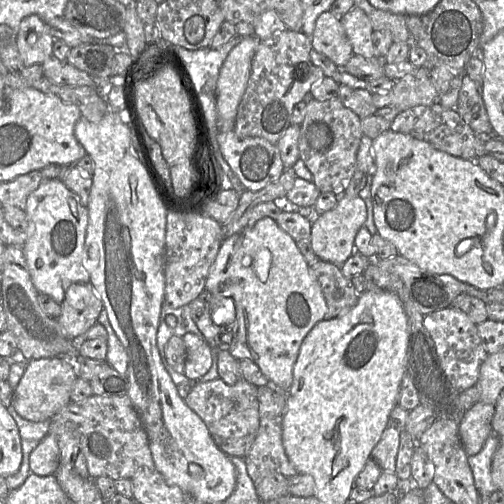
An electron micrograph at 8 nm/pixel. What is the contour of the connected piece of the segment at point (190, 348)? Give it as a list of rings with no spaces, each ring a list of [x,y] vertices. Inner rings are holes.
[[[186,333],[182,339],[187,350],[184,374],[191,380],[197,380],[204,376],[212,366],[212,349],[204,338],[196,334]]]

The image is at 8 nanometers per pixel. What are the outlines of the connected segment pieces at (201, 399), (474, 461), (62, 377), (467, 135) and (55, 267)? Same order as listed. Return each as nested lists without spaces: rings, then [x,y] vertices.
[[[221,378],[198,382],[184,399],[185,403],[204,421],[213,440],[228,457],[245,458],[259,430],[258,387],[244,379],[235,385],[226,384]]]
[[[495,431],[487,438],[483,448],[475,455],[468,456],[468,463],[472,470],[474,483],[480,496],[490,495],[498,488],[493,481],[492,460],[499,448],[500,439]]]
[[[68,357],[29,360],[14,390],[12,405],[15,411],[26,420],[39,422],[51,419],[71,402],[70,393],[76,379],[73,361]]]
[[[440,103],[430,106],[415,106],[399,112],[391,121],[390,130],[425,141],[435,149],[452,156],[477,161],[478,157],[476,157],[475,150],[476,134],[463,121],[456,110],[445,109]]]
[[[54,178],[43,179],[30,193],[25,212],[29,234],[22,249],[32,282],[39,293],[62,304],[66,289],[72,283],[90,283],[90,274],[85,267],[85,259],[88,258],[85,247],[88,209],[82,205],[79,195],[71,191],[61,179]]]

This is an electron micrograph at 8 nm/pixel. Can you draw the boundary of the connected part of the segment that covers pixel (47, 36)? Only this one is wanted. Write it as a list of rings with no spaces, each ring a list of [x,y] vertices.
[[[33,14],[22,19],[17,33],[17,45],[25,66],[42,65],[52,57],[53,43],[49,25],[38,15]]]

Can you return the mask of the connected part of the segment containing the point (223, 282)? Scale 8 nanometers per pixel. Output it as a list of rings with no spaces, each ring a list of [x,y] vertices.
[[[270,217],[260,219],[252,228],[223,240],[215,261],[210,267],[205,292],[232,298],[235,303],[237,336],[230,347],[237,360],[249,359],[257,364],[275,388],[289,390],[293,381],[293,367],[300,346],[310,330],[325,319],[327,303],[317,277],[297,247],[295,239]]]

